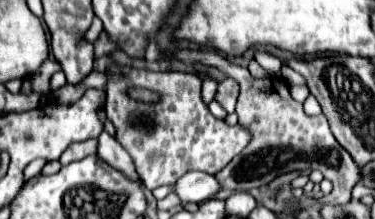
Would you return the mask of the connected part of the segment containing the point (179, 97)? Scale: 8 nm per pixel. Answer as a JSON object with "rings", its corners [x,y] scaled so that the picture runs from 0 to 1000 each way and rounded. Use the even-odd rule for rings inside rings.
{"rings":[[[296,292],[285,338],[285,539],[307,575],[307,639],[355,721],[371,822],[387,858],[467,849],[483,795],[536,776],[552,795],[589,785],[664,648],[659,584],[579,548],[536,447],[541,365],[499,329],[403,329],[387,311]],[[349,402],[392,402],[424,429],[419,466],[376,466],[344,438]]]}

